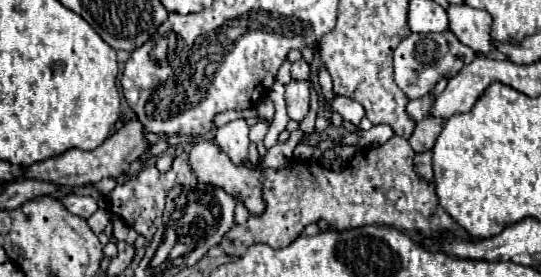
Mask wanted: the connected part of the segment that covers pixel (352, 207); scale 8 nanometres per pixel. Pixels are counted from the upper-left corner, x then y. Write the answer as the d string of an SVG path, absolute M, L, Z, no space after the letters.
M392 136L386 144L376 146L376 148L362 148L354 154L352 160L348 160L346 170L334 172L330 168L320 166L318 162L298 162L298 160L290 160L284 168L280 170L272 170L272 168L262 168L262 198L266 204L266 210L256 216L252 214L244 224L236 224L220 242L222 250L228 256L244 256L246 248L250 244L268 244L272 248L284 248L290 242L294 242L300 232L308 226L308 224L316 224L318 220L328 222L334 230L344 232L344 230L352 230L352 228L362 228L366 224L382 224L382 226L390 226L390 228L398 228L402 232L416 232L422 236L438 236L440 232L450 232L454 236L462 236L462 238L470 238L438 204L438 196L434 192L434 184L422 180L412 166L412 158L414 158L414 150L410 148L408 140L402 136Z

